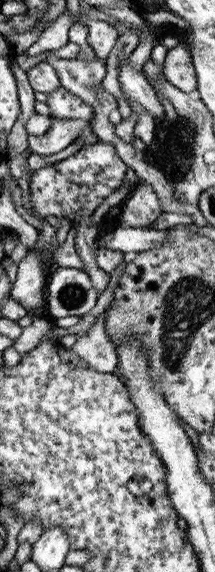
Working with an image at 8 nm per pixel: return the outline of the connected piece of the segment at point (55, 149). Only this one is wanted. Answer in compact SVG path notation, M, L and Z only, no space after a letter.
M51 117L51 125L43 135L29 135L27 143L35 155L49 157L63 151L71 145L85 129L89 129L89 119L69 119L69 117Z

